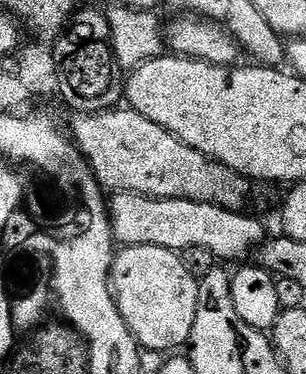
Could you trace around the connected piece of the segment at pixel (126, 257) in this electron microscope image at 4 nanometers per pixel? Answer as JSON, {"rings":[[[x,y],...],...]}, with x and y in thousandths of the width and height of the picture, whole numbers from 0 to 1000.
{"rings":[[[503,655],[405,660],[376,674],[353,751],[386,837],[467,936],[546,944],[611,920],[634,880],[647,749],[608,730],[578,674]]]}

